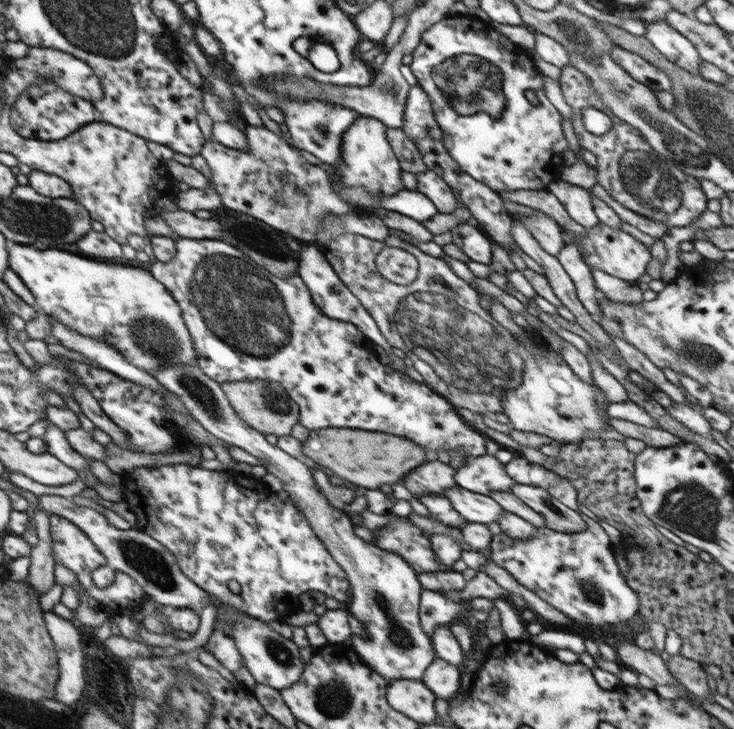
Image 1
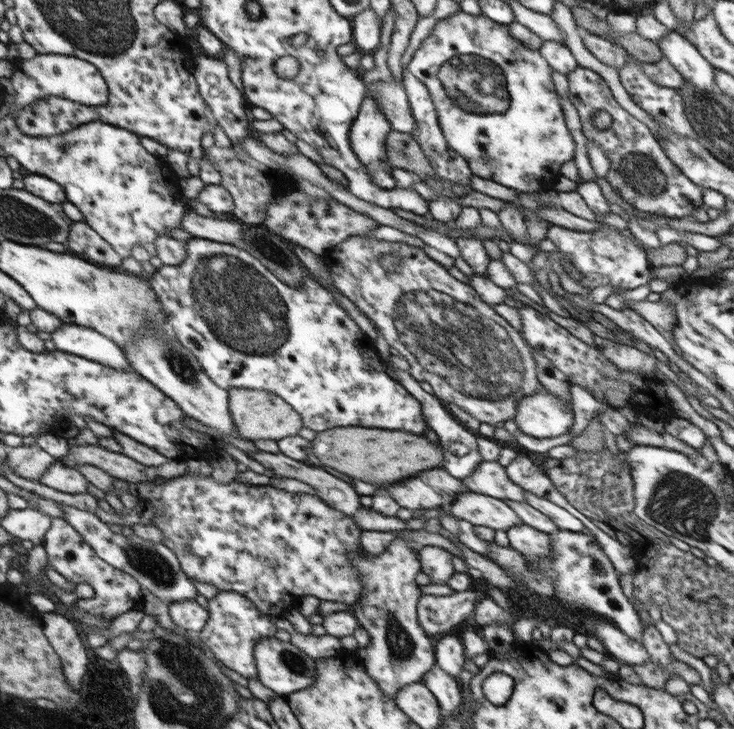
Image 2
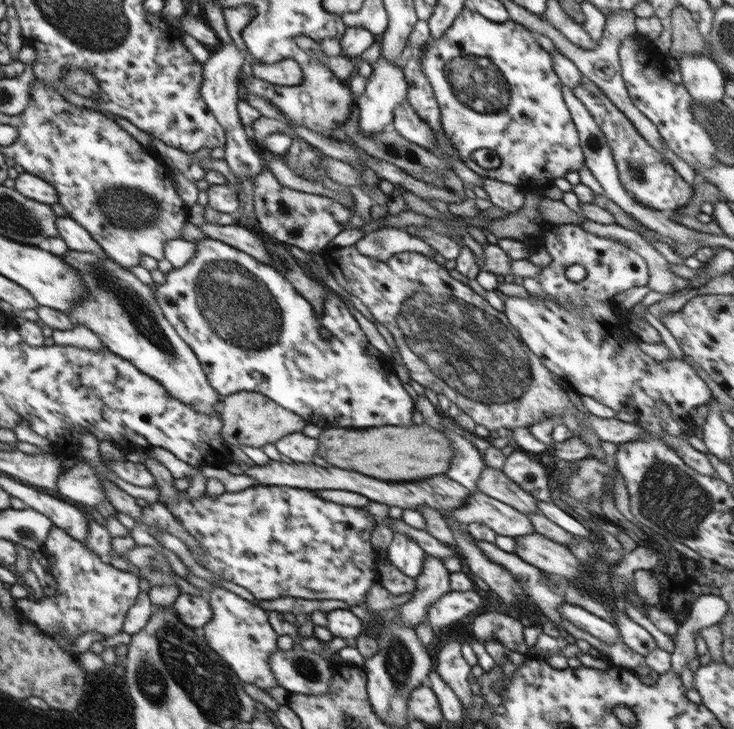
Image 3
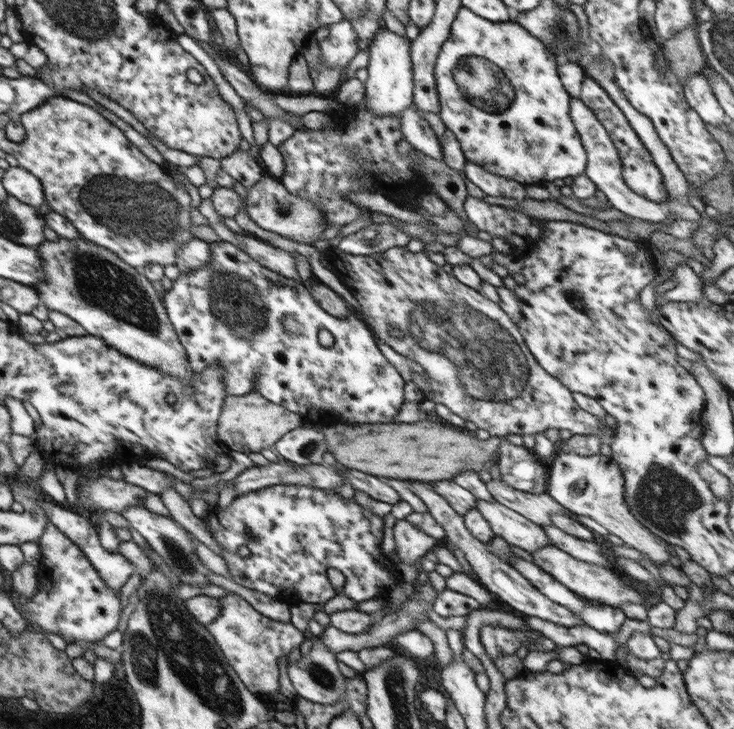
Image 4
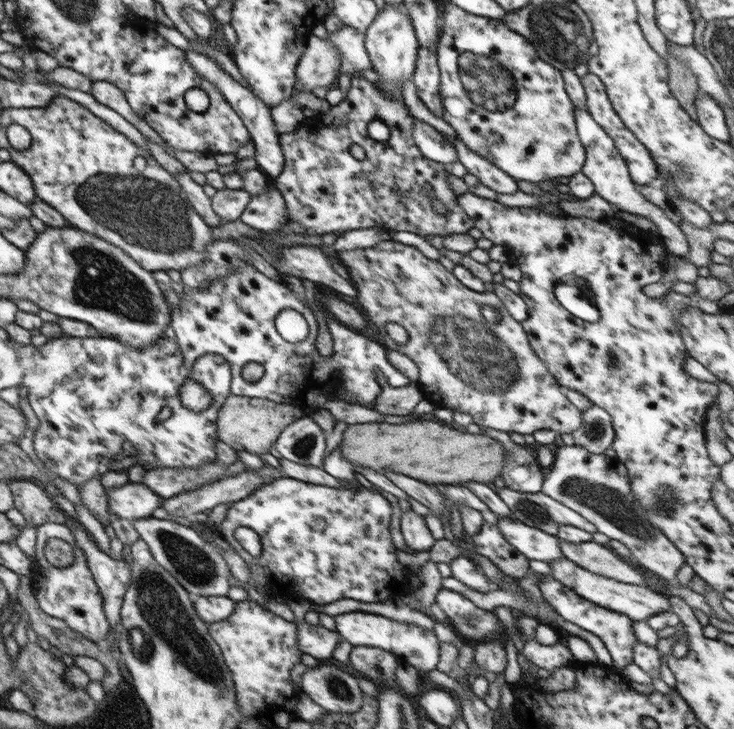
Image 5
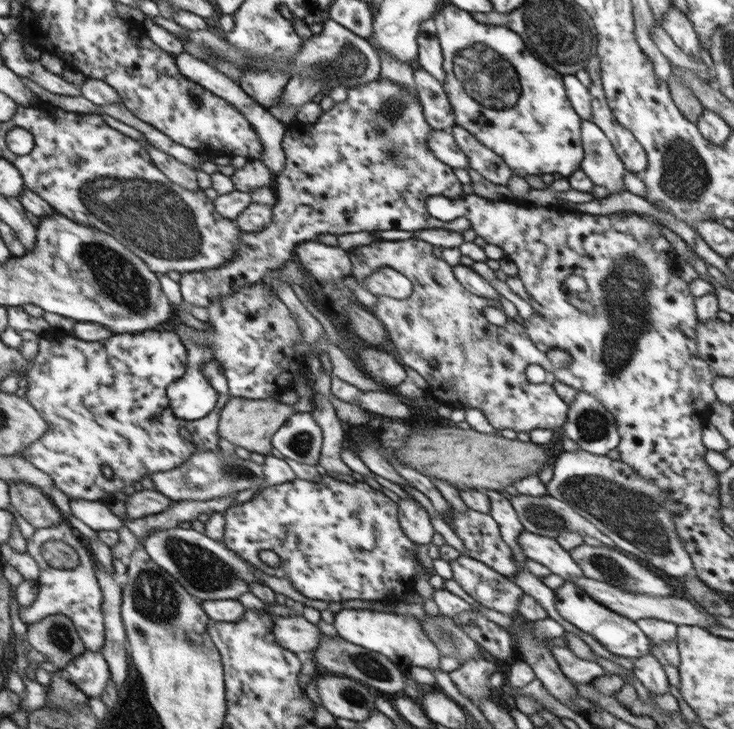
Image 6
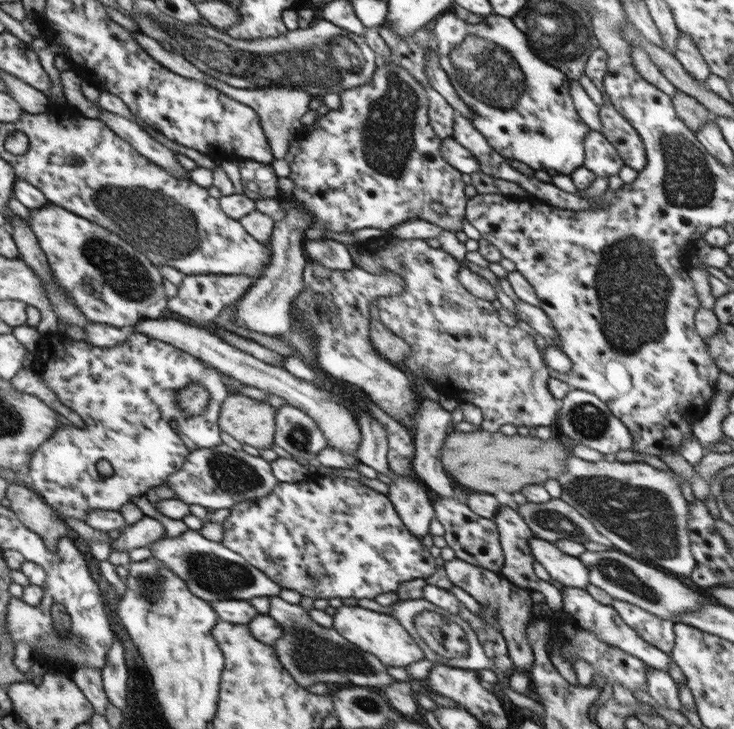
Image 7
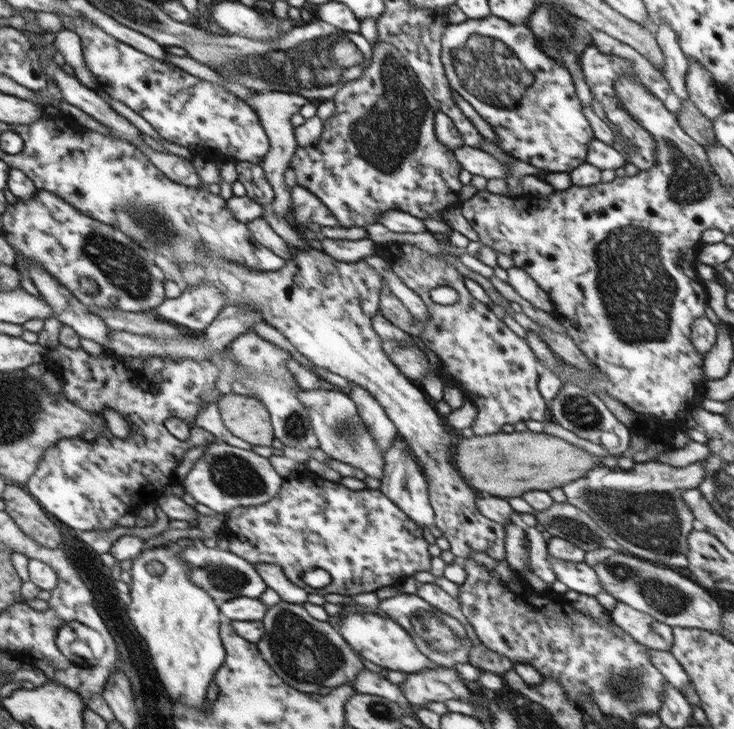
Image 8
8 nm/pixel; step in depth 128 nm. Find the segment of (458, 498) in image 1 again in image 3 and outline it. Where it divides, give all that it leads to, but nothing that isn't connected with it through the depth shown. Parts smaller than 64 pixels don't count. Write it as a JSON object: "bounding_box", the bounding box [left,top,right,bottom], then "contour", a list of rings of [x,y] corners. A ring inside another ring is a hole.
{"bounding_box":[440,490,535,539],"contour":[[[480,490],[471,492],[462,508],[444,509],[440,511],[440,514],[450,515],[451,518],[463,525],[470,522],[480,522],[494,530],[497,535],[513,539],[535,534],[534,526],[528,516]]]}

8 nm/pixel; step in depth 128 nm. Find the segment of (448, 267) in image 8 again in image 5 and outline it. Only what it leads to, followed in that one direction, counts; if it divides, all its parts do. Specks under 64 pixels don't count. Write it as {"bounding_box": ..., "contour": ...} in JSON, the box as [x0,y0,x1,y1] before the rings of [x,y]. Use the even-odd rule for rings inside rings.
{"bounding_box":[338,239,582,435],"contour":[[[393,239],[367,249],[338,251],[340,264],[347,268],[350,280],[358,291],[356,300],[373,320],[382,336],[386,350],[397,350],[408,356],[419,368],[418,385],[422,394],[437,407],[468,413],[479,427],[498,429],[509,433],[533,435],[535,430],[547,429],[569,434],[582,425],[581,411],[570,403],[546,365],[534,353],[528,335],[520,322],[506,310],[502,300],[493,292],[474,292],[464,286],[439,261],[432,260],[420,249]],[[493,306],[502,316],[500,322],[489,323],[482,317],[482,307]],[[386,324],[400,324],[408,332],[408,341],[400,344],[388,336]]]}

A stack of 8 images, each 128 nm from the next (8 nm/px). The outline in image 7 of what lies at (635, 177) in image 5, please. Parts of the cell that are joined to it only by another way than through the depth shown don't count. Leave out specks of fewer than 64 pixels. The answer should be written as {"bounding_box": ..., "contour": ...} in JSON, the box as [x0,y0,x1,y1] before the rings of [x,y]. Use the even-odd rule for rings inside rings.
{"bounding_box":[585,48,647,173],"contour":[[[601,48],[594,50],[586,61],[585,75],[592,80],[603,96],[603,105],[599,107],[602,119],[602,134],[609,139],[624,164],[638,173],[644,170],[647,163],[647,152],[636,129],[626,121],[624,115],[612,105],[608,93],[604,90],[603,80],[607,74],[607,53]]]}

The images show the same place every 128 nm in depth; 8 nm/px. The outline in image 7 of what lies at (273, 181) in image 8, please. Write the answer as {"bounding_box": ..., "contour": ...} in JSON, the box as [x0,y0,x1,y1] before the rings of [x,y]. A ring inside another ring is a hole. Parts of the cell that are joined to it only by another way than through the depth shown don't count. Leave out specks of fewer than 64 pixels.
{"bounding_box":[206,75,312,160],"contour":[[[206,75],[206,82],[209,82],[209,85],[216,90],[220,90],[222,94],[226,94],[226,96],[230,96],[230,98],[246,106],[251,106],[259,116],[262,130],[264,130],[272,150],[273,160],[285,158],[292,138],[296,138],[296,134],[304,129],[304,126],[300,123],[300,118],[309,111],[308,106],[312,96],[308,92],[300,89],[300,87],[290,86],[274,86],[262,89],[235,88],[219,80],[215,75]]]}

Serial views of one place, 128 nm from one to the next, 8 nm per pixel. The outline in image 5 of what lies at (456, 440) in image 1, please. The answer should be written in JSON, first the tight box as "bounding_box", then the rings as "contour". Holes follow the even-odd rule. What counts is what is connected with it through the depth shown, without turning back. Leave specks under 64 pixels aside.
{"bounding_box":[170,264,411,408],"contour":[[[248,264],[246,268],[238,270],[236,274],[230,274],[226,278],[210,282],[206,288],[190,288],[183,284],[184,295],[180,295],[179,306],[170,305],[172,330],[174,330],[177,343],[182,351],[183,365],[188,371],[192,371],[192,366],[200,356],[210,354],[210,352],[223,356],[231,368],[231,395],[262,398],[278,404],[294,405],[295,408],[301,408],[312,400],[312,397],[322,395],[335,395],[336,388],[340,387],[346,390],[354,399],[354,403],[372,408],[376,398],[382,393],[382,386],[378,382],[378,374],[386,378],[390,387],[398,388],[407,386],[411,381],[402,372],[398,371],[386,356],[388,353],[380,343],[371,340],[369,336],[364,336],[358,331],[343,325],[338,319],[328,314],[322,307],[318,306],[328,317],[327,326],[333,337],[333,353],[330,356],[320,356],[316,348],[316,337],[318,333],[318,322],[309,307],[306,298],[302,299],[289,289],[288,283],[282,279],[280,282],[274,282],[266,274],[258,272],[253,264]],[[283,310],[296,310],[306,319],[309,326],[308,336],[300,342],[292,343],[284,340],[277,331],[275,320],[276,316]],[[248,362],[258,362],[264,367],[264,375],[256,382],[246,382],[242,378],[242,368]]]}

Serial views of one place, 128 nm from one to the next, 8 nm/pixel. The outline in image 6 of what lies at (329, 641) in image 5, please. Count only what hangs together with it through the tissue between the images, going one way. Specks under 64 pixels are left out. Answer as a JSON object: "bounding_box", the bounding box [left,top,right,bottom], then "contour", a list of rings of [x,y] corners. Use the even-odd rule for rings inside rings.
{"bounding_box":[272,614,320,653],"contour":[[[272,614],[274,640],[292,652],[314,653],[320,641],[320,630],[303,615],[282,617]]]}

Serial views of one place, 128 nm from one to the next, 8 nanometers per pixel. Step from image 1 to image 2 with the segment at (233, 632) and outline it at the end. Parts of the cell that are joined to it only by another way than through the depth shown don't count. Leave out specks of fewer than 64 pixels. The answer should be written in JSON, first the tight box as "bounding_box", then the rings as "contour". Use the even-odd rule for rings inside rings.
{"bounding_box":[254,636,317,696],"contour":[[[275,636],[258,640],[254,644],[254,661],[258,670],[258,679],[264,686],[271,688],[276,694],[285,696],[304,690],[314,684],[317,665],[315,659],[302,652],[291,641],[281,641]]]}

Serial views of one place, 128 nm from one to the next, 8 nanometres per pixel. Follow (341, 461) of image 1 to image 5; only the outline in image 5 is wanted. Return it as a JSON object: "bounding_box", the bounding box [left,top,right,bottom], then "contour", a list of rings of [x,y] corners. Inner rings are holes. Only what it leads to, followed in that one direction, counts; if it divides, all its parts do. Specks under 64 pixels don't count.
{"bounding_box":[339,422,506,485],"contour":[[[368,422],[368,424],[349,425],[339,445],[341,460],[348,458],[350,463],[376,472],[386,468],[406,474],[430,485],[465,484],[466,482],[493,482],[496,476],[502,476],[506,465],[505,447],[494,438],[460,432],[442,424],[386,424]]]}

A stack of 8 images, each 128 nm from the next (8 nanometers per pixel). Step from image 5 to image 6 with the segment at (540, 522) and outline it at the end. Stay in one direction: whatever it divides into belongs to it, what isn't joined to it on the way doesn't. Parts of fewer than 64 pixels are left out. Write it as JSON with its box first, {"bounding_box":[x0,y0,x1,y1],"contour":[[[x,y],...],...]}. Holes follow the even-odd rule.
{"bounding_box":[510,494,616,548],"contour":[[[518,494],[517,496],[512,496],[510,504],[514,507],[520,523],[527,532],[550,539],[556,539],[564,532],[577,533],[582,538],[590,536],[604,543],[606,547],[616,548],[616,544],[606,534],[597,530],[586,518],[576,513],[566,501],[557,499],[550,494],[541,497]]]}

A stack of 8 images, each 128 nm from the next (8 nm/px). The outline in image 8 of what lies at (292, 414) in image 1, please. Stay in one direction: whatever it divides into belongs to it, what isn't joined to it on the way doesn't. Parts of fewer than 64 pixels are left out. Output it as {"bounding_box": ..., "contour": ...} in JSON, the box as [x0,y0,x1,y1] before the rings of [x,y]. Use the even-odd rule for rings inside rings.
{"bounding_box":[216,395,275,447],"contour":[[[222,395],[216,403],[224,427],[235,437],[255,446],[270,447],[275,436],[269,413],[256,398]]]}

